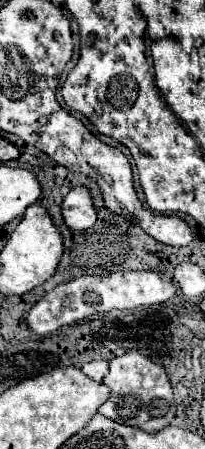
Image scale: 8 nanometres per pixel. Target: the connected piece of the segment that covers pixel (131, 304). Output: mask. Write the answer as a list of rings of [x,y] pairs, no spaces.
[[[123,271],[123,273],[111,273],[107,277],[87,275],[49,291],[39,303],[31,307],[31,311],[27,313],[27,323],[33,333],[47,335],[63,325],[91,317],[95,313],[107,313],[113,309],[135,309],[139,305],[155,305],[169,301],[173,295],[175,295],[175,285],[163,281],[153,271]]]

